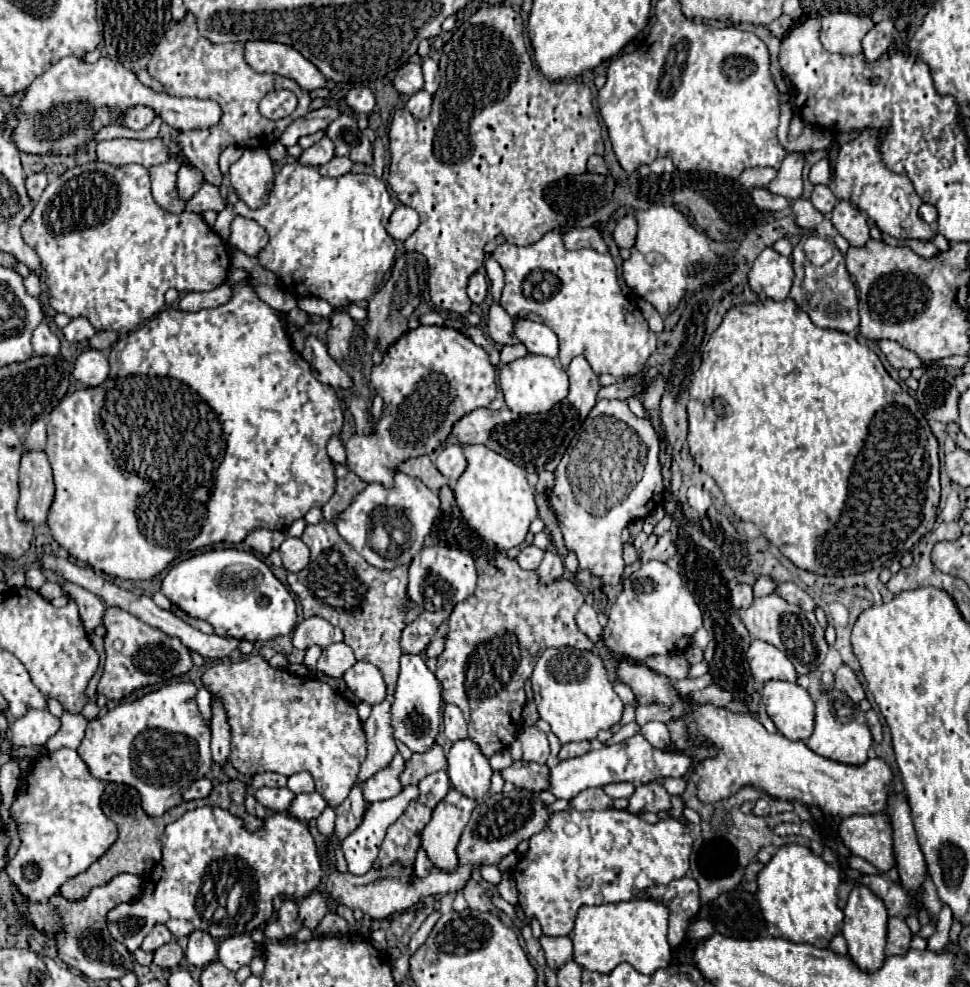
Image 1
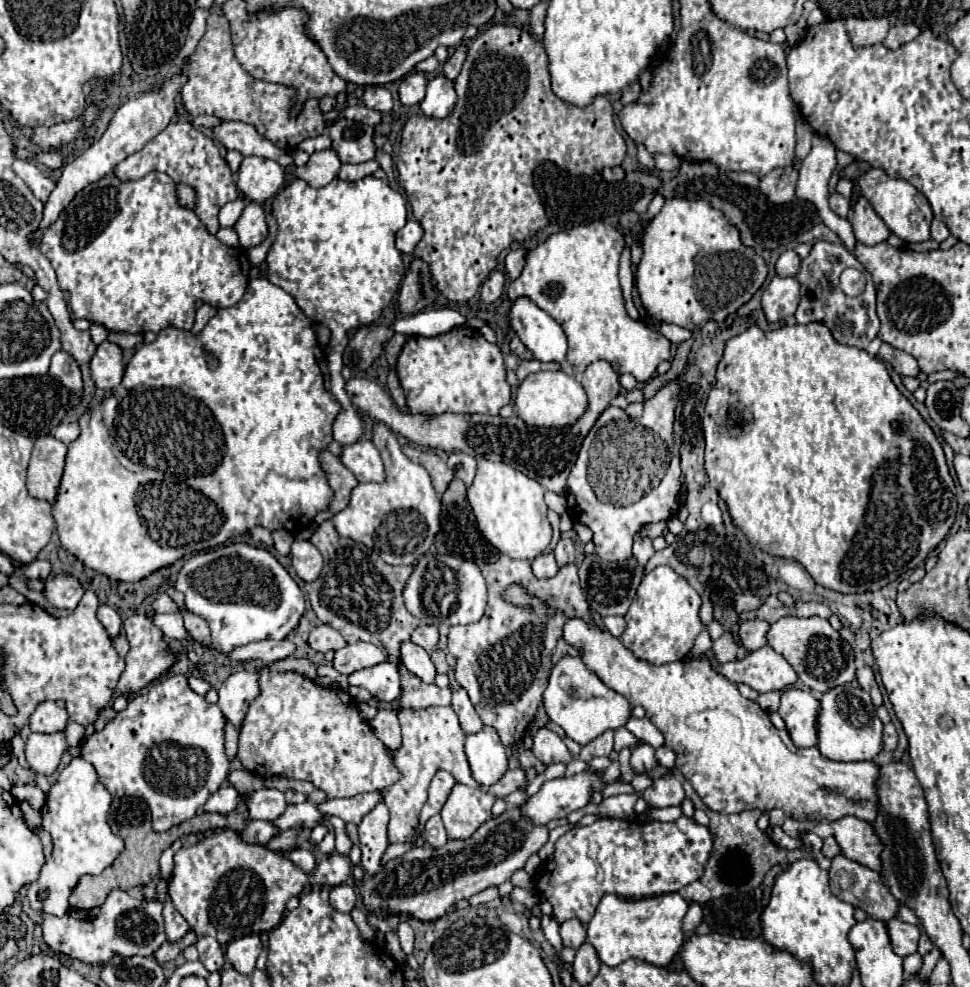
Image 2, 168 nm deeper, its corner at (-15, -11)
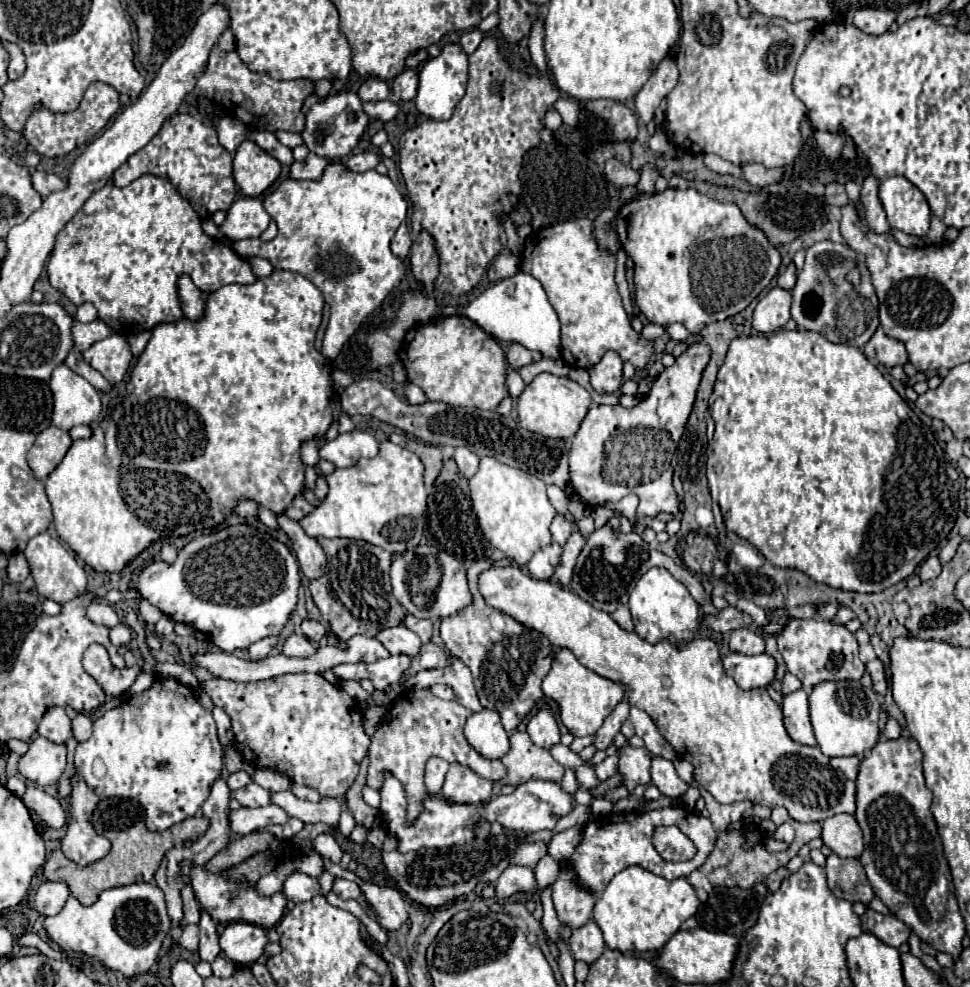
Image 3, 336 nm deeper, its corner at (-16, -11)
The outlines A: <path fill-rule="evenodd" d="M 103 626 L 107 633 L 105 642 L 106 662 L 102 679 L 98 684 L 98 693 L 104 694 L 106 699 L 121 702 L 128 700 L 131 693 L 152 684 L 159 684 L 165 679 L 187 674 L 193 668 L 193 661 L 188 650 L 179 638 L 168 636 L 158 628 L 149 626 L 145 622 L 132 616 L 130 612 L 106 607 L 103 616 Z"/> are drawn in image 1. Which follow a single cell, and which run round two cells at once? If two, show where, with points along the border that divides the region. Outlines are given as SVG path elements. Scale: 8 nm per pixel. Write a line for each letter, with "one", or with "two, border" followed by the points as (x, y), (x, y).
A: one

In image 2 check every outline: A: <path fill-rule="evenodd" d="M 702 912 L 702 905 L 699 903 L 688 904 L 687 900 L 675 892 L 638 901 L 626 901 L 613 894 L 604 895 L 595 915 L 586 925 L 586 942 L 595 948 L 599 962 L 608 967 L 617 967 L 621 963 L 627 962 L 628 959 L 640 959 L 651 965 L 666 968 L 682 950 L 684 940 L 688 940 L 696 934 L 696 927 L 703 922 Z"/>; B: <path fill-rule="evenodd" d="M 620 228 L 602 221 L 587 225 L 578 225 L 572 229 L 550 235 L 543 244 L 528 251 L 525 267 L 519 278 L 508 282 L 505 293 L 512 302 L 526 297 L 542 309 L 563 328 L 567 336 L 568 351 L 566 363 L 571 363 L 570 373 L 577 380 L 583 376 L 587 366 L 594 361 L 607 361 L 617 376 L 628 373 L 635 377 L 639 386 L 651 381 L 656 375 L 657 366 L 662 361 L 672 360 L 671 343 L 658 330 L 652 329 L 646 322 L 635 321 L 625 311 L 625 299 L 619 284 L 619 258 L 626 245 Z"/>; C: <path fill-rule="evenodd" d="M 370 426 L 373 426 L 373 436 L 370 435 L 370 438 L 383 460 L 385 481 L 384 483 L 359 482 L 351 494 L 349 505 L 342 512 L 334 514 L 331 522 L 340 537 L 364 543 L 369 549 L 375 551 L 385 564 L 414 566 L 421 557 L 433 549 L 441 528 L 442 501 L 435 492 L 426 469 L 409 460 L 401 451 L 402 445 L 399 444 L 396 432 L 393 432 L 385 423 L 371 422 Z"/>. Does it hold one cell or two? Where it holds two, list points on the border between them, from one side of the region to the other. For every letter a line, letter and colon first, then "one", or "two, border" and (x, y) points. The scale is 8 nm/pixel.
A: two, border (689, 904), (680, 923), (684, 939)
B: one
C: one

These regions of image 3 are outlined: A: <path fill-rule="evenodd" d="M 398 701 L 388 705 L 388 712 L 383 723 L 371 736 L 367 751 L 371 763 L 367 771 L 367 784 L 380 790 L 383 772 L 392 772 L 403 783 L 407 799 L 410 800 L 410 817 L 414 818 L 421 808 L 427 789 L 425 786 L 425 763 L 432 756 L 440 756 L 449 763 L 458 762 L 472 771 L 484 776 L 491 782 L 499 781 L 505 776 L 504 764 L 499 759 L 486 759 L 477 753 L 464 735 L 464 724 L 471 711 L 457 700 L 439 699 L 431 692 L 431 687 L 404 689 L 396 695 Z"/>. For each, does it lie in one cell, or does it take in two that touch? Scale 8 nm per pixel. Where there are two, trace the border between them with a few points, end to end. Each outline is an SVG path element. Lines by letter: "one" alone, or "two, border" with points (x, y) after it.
A: one

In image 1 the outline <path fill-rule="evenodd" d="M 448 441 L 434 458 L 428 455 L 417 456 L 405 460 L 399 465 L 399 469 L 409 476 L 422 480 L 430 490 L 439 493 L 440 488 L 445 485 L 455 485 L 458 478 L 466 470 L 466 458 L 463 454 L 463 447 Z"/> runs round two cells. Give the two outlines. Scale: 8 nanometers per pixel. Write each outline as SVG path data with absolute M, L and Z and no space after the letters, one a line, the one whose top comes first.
M448 441L435 453L434 463L438 471L448 479L449 485L453 486L466 470L467 462L463 454L463 447L456 443L453 443L454 446L450 445L451 442Z
M428 455L405 460L399 465L399 469L409 476L422 480L430 490L436 493L439 493L443 486L449 485L448 479L436 468L434 458Z

